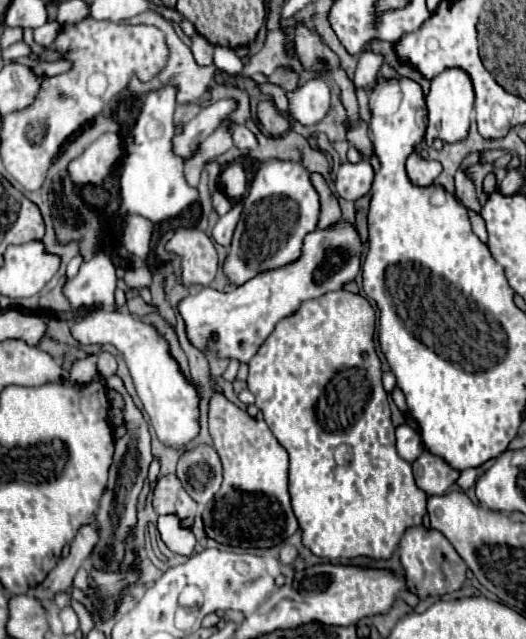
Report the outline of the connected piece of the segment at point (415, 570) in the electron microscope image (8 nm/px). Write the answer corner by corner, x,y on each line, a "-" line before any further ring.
423,525
405,529
405,533
399,541
399,557
401,557
403,569
405,569
409,589
413,593
417,593
421,599
425,599
427,595
439,597
445,593
453,593
465,581
467,565
457,555
453,545
445,539
445,535
441,535
437,529
427,529

